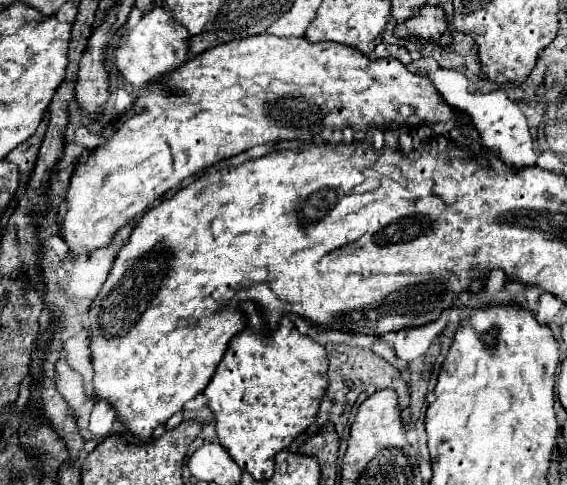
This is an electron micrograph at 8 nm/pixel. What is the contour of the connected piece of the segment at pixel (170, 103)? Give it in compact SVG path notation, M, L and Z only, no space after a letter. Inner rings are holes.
M258 34L258 36L248 36L244 40L232 40L232 42L226 42L226 44L218 44L216 48L210 48L206 50L204 54L192 58L188 62L188 66L180 66L180 70L176 70L176 74L172 74L172 86L180 86L180 90L184 90L184 94L176 94L176 98L172 98L172 94L164 94L164 90L142 90L138 100L133 105L133 110L126 112L120 120L118 120L118 126L116 126L116 132L112 136L112 140L108 140L104 146L98 146L86 162L78 164L72 178L70 178L70 186L68 186L68 200L66 200L66 214L64 214L64 220L62 220L62 238L64 242L68 244L70 252L72 254L90 254L98 248L104 248L106 244L110 244L110 240L114 238L114 234L120 230L120 226L124 226L126 222L132 222L136 218L136 214L140 214L142 210L146 210L158 196L162 196L164 192L176 188L182 180L186 180L188 176L197 174L210 166L230 158L230 156L236 156L240 152L246 152L250 150L252 146L256 144L266 144L266 142L276 142L276 140L296 140L298 136L304 136L304 134L316 134L316 128L346 128L346 126L352 126L356 130L368 130L370 126L374 124L386 124L390 120L398 120L400 124L424 124L424 122L430 122L430 124L436 124L436 122L448 122L448 120L456 120L458 122L458 128L464 132L464 126L460 124L460 120L454 116L454 112L460 112L462 118L466 118L466 122L474 122L474 128L480 132L480 140L484 146L498 146L498 154L504 162L508 164L514 164L514 168L522 168L526 164L536 164L536 154L532 150L532 136L530 136L530 130L528 130L528 124L526 124L526 118L520 110L518 104L510 102L508 94L498 88L494 92L488 92L488 94L470 94L468 92L468 78L462 74L462 72L456 72L456 70L446 70L446 68L440 68L432 82L430 78L426 76L420 76L420 74L412 74L408 72L396 58L368 58L364 54L360 54L356 48L350 48L350 46L344 46L344 44L336 44L336 42L308 42L306 38L278 38L274 34Z

